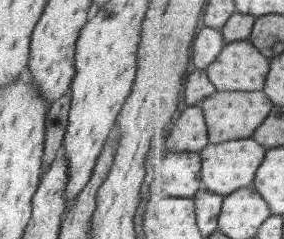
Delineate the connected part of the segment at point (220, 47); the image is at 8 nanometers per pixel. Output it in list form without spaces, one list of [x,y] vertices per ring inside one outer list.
[[[207,26],[195,40],[194,67],[208,69],[219,59],[228,44],[229,42],[221,28]]]

